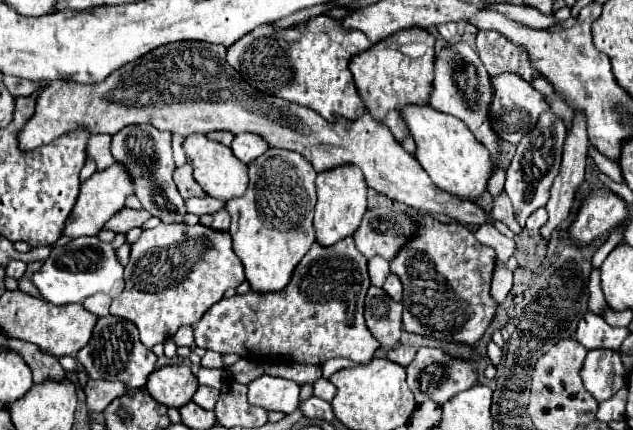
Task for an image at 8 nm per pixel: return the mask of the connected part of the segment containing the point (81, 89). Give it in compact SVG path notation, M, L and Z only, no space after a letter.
M178 41L174 45L162 45L162 49L154 49L154 53L146 53L142 61L134 61L134 65L124 65L118 69L118 73L112 73L106 77L106 81L94 83L94 85L78 85L76 81L50 81L48 87L42 89L36 101L34 117L28 121L28 125L20 131L18 141L20 149L36 149L40 145L48 145L58 135L68 133L76 127L88 127L90 133L118 133L126 125L136 123L150 123L160 131L190 135L190 133L210 133L216 129L238 133L254 133L262 137L270 147L290 149L306 157L316 171L326 171L344 163L354 163L362 169L366 185L398 203L404 203L416 211L428 211L428 213L442 213L450 219L464 223L464 225L484 225L488 215L486 211L474 203L474 201L462 201L460 197L454 197L452 193L446 193L444 189L438 189L426 171L420 167L414 155L402 149L402 145L394 139L390 129L386 129L382 123L372 119L368 113L358 117L356 121L348 121L344 117L336 117L334 121L326 121L322 115L318 115L310 107L302 107L290 101L284 101L280 97L264 95L260 91L254 91L242 77L236 73L228 61L226 61L226 49L222 45L210 45L202 41Z

